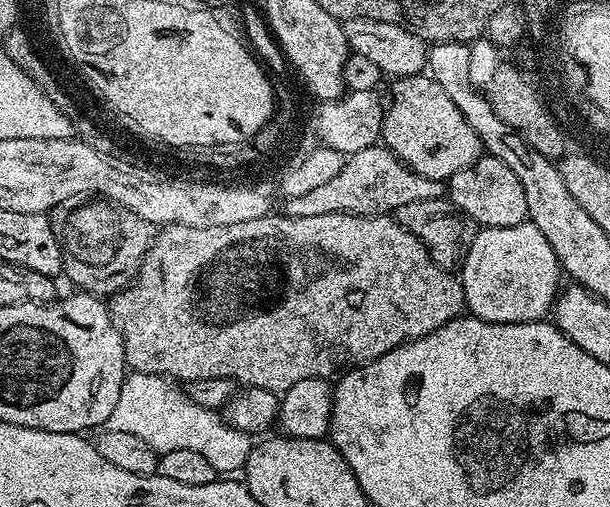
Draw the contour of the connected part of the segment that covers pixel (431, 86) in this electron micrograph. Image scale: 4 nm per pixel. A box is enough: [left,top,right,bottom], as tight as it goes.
[381,74,484,181]

